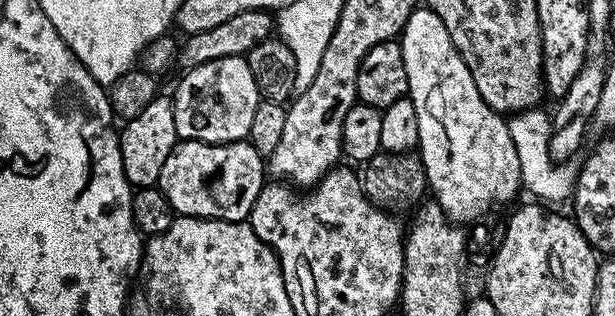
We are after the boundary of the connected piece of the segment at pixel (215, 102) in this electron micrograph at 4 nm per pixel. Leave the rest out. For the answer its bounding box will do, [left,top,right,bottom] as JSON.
[171,56,262,144]

